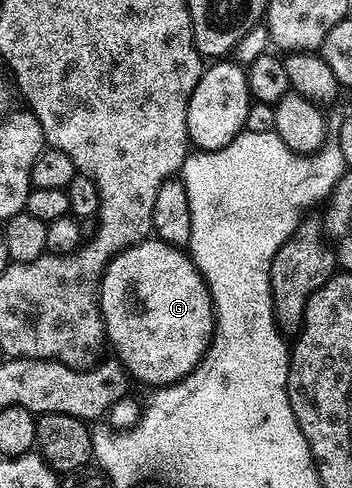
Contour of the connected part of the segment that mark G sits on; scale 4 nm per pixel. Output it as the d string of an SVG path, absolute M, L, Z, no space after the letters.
M155 236L126 248L108 263L100 282L100 311L107 341L116 349L115 357L133 379L136 377L145 382L148 388L170 386L195 370L212 343L216 324L204 275L181 247L161 242Z

